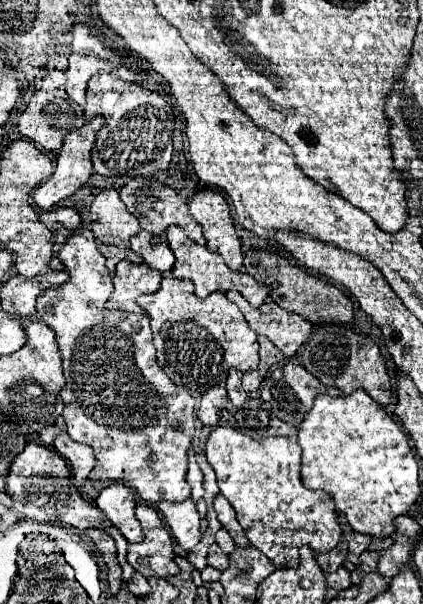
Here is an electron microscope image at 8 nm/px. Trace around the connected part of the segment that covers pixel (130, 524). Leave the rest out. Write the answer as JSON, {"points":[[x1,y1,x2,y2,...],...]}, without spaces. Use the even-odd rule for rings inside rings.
{"points":[[114,482,114,484,106,486,96,500,96,506,126,536,128,542,142,542,142,538,144,538,140,522,134,514,136,500,138,500,136,494,122,482]]}

